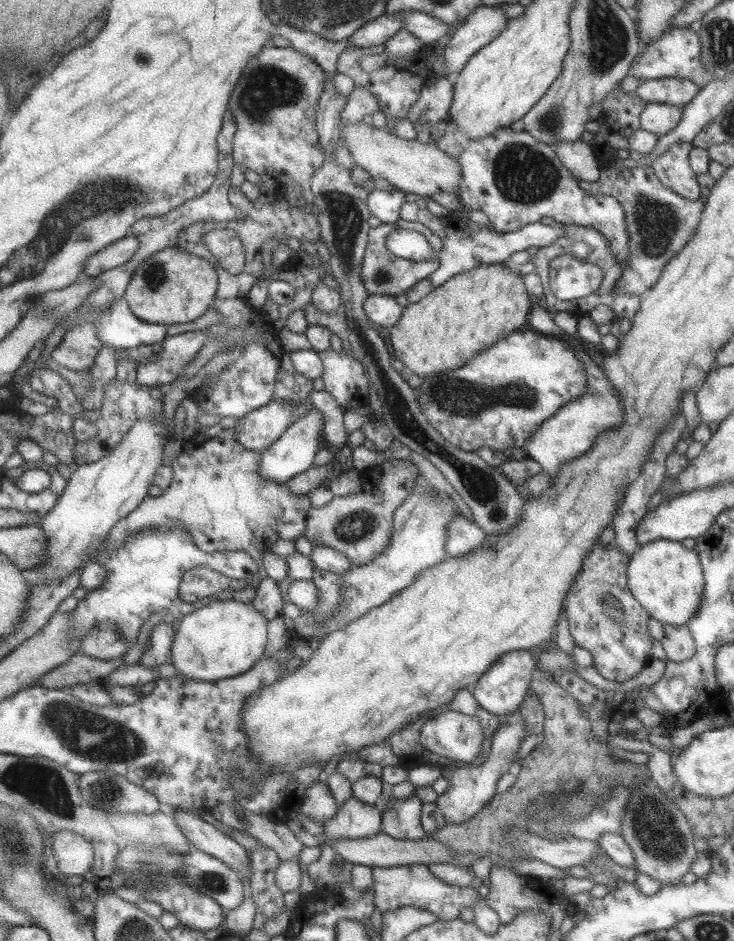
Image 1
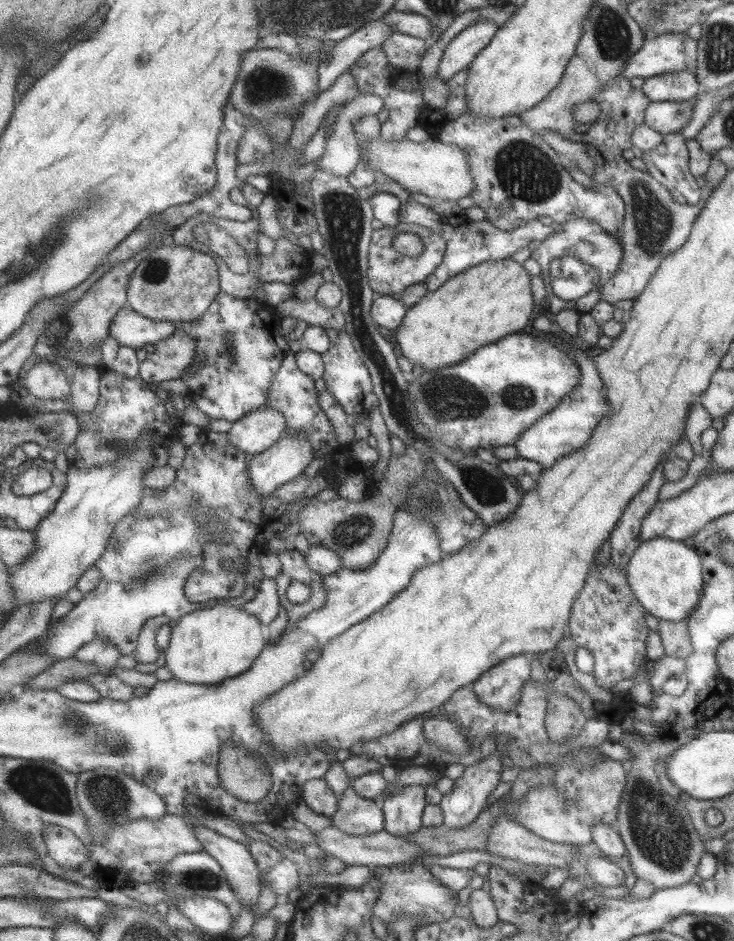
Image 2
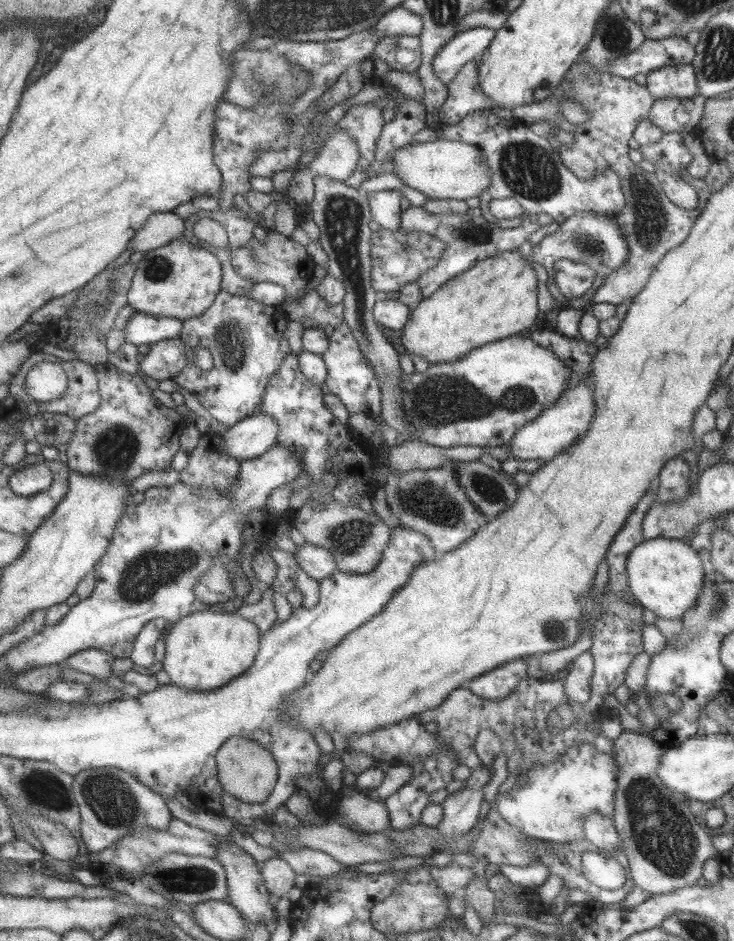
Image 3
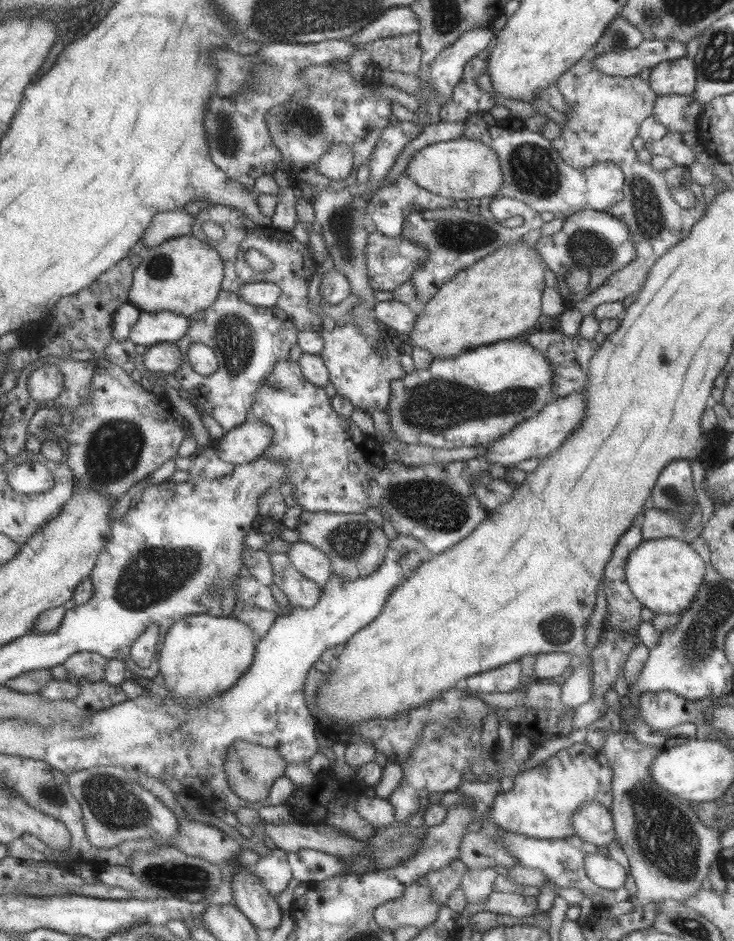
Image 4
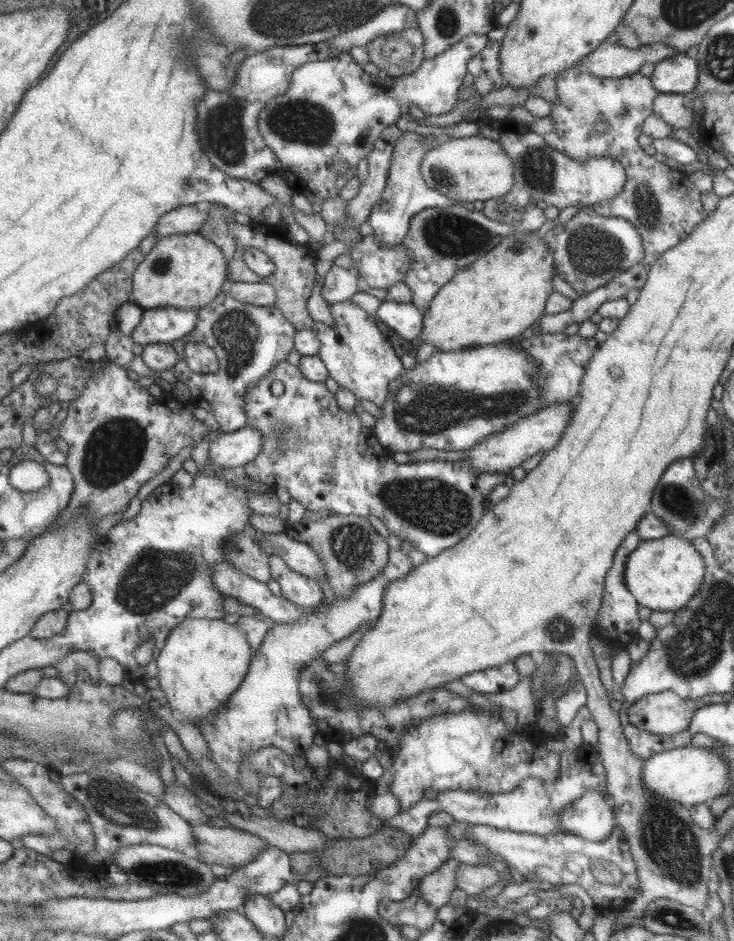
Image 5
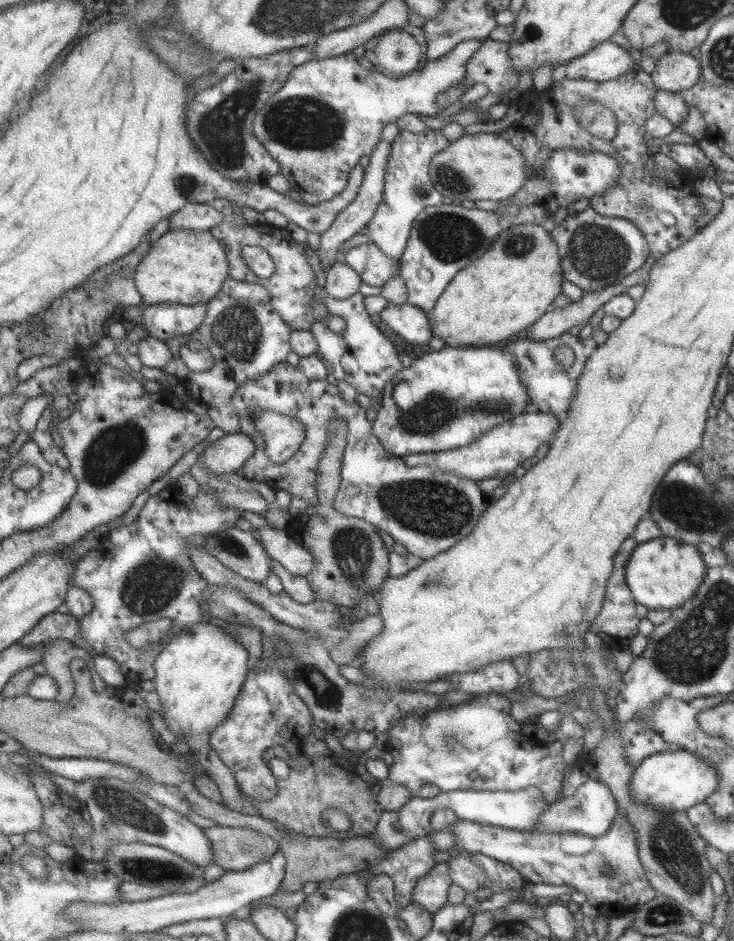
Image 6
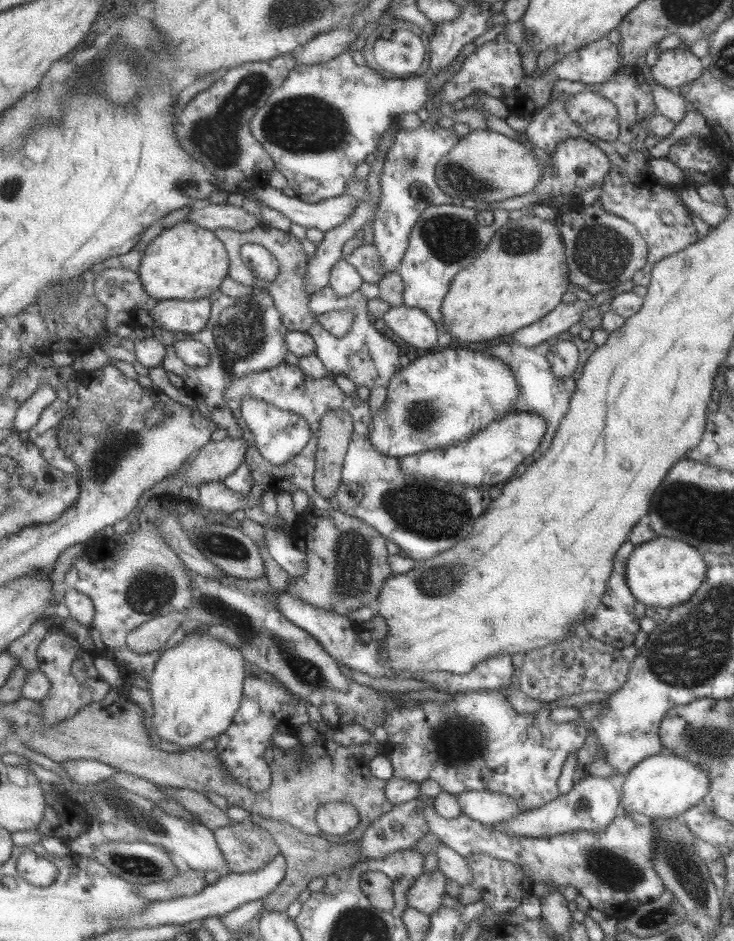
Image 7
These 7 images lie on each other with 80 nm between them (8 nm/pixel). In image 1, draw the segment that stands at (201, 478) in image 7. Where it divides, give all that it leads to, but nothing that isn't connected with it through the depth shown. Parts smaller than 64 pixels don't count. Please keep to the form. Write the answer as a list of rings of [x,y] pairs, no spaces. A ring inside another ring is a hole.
[[[273,399],[266,405],[237,419],[232,428],[235,438],[255,452],[269,448],[293,424],[294,406],[283,399]]]

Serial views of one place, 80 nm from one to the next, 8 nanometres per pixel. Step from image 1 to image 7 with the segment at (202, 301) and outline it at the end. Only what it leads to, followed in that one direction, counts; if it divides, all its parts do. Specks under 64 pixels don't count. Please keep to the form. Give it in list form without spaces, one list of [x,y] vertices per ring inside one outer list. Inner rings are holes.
[[[183,221],[175,224],[155,238],[149,249],[145,252],[138,274],[145,285],[145,291],[157,300],[199,300],[210,298],[215,292],[220,291],[223,282],[230,276],[230,255],[225,243],[215,235],[214,231],[201,226]]]

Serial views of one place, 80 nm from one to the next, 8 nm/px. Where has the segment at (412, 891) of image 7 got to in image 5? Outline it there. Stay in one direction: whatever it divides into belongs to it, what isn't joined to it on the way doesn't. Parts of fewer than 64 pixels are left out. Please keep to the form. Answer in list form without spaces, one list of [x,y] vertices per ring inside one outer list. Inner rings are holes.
[[[449,857],[437,870],[426,874],[418,883],[418,897],[436,911],[447,904],[451,891],[456,887],[455,871],[459,863]]]

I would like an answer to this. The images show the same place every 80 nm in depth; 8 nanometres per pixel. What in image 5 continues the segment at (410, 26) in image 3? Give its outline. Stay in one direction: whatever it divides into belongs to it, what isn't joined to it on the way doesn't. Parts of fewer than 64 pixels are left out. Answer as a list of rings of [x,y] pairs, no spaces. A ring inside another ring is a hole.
[[[391,3],[379,10],[373,18],[363,24],[332,36],[327,42],[332,49],[348,51],[353,47],[363,47],[378,36],[401,32],[416,22],[416,16],[411,8],[398,3]]]

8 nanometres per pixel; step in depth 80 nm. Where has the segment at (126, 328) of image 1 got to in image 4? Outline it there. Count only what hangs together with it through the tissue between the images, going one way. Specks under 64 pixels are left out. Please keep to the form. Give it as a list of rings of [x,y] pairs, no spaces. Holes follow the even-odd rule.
[[[168,310],[159,313],[143,311],[133,325],[130,339],[146,348],[163,342],[178,343],[188,333],[190,324],[191,317]]]

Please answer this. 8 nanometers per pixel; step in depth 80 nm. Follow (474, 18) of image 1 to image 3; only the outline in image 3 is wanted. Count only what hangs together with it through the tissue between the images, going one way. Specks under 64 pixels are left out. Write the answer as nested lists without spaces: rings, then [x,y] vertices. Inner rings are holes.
[[[485,26],[455,34],[433,57],[432,69],[435,76],[446,86],[466,62],[480,58],[493,37],[494,30]]]

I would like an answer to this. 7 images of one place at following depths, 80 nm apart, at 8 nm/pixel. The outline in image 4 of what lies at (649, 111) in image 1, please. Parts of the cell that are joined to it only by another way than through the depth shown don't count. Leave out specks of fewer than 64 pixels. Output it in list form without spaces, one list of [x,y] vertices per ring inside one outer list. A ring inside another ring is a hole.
[[[667,94],[657,96],[652,108],[652,117],[667,131],[682,133],[695,131],[704,105],[692,95]]]

